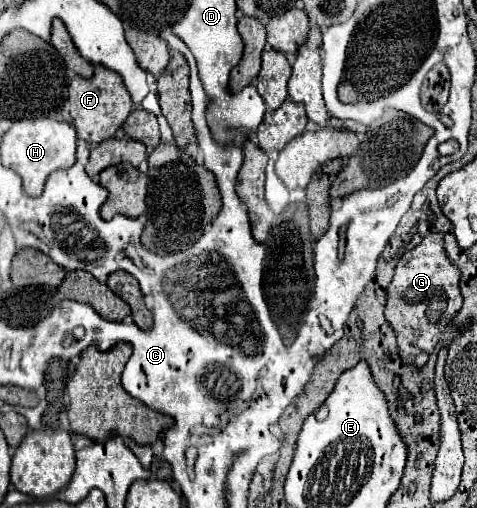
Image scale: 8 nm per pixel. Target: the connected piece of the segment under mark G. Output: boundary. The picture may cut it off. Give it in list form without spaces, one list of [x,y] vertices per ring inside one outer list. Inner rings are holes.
[[[427,234],[421,244],[399,258],[393,280],[387,288],[385,318],[391,324],[403,364],[425,366],[429,354],[443,336],[447,324],[461,308],[459,270],[451,266],[443,252],[443,234]]]

